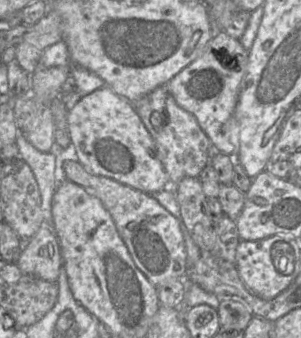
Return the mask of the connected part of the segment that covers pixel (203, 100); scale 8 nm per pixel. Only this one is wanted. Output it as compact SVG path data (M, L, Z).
M225 31L214 36L201 55L167 84L176 103L191 113L217 152L236 157L239 151L238 125L234 114L249 60L249 52Z

